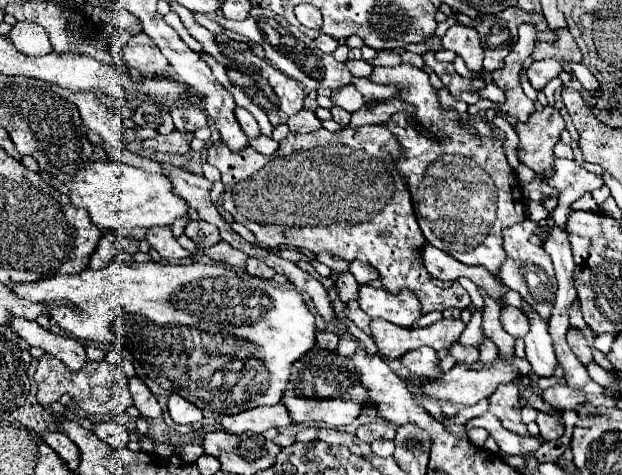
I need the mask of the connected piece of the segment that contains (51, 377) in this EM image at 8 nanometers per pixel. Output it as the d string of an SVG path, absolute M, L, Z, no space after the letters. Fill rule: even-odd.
M45 354L39 358L39 366L35 372L35 382L37 382L37 402L41 406L51 406L55 404L63 394L71 394L71 400L81 406L83 412L93 414L93 416L117 416L127 412L129 406L133 406L127 376L123 374L119 364L109 364L109 362L89 362L79 374L67 370L63 362L55 356Z

